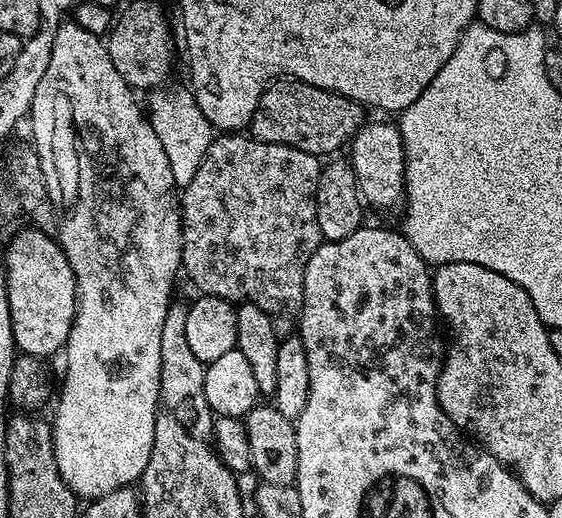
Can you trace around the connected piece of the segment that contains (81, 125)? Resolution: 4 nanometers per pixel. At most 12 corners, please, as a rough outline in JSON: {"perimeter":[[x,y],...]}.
{"perimeter":[[64,22],[32,140],[74,270],[51,417],[91,502],[154,450],[182,268],[166,150]]}

